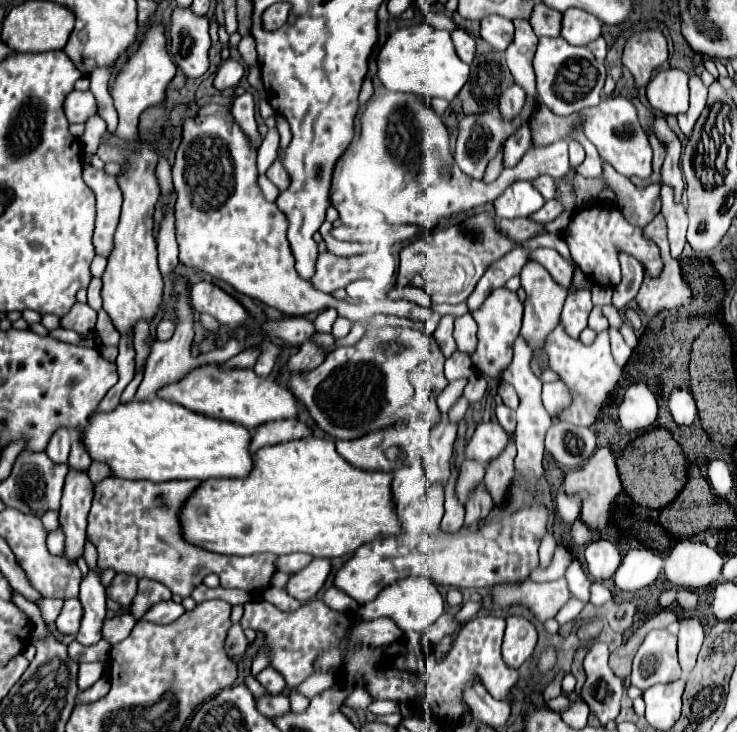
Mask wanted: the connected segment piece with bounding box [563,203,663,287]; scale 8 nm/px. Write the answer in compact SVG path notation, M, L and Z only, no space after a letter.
M593 203L587 209L575 211L571 223L567 225L567 231L563 231L563 241L569 247L571 259L579 263L579 269L587 275L587 279L603 287L615 287L621 283L621 267L617 259L619 251L625 251L627 255L633 255L635 259L639 259L645 271L651 275L659 275L661 271L659 267L663 265L659 259L657 245L645 239L639 227L633 227L631 223L627 223L627 219L615 207L613 209L597 207L597 203Z

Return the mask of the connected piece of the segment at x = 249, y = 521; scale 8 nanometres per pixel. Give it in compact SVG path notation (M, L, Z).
M307 437L275 447L261 447L253 457L255 471L251 475L239 479L205 479L187 497L183 511L179 511L183 539L187 543L223 555L307 553L311 557L335 559L353 553L363 543L401 533L399 515L391 497L391 475L355 469L335 451L335 441Z

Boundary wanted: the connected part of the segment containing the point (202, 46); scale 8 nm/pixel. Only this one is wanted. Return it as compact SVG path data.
M177 7L171 17L169 25L169 53L177 67L187 77L201 77L209 69L209 49L211 49L211 37L209 37L209 23L207 17L197 17L191 13L191 9Z

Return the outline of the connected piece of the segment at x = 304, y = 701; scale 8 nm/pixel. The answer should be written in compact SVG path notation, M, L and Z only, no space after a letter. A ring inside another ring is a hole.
M293 691L289 695L289 701L291 701L291 711L295 711L295 713L305 711L307 705L309 705L309 699L305 695L299 695L299 691Z

